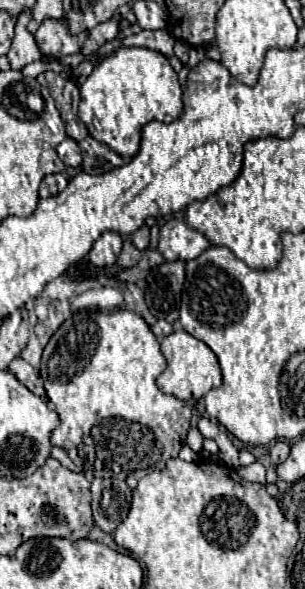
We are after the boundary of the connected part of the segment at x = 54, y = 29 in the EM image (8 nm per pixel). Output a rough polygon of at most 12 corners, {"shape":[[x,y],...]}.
{"shape":[[46,20],[34,40],[44,56],[68,56],[88,32],[70,36],[66,20]]}

